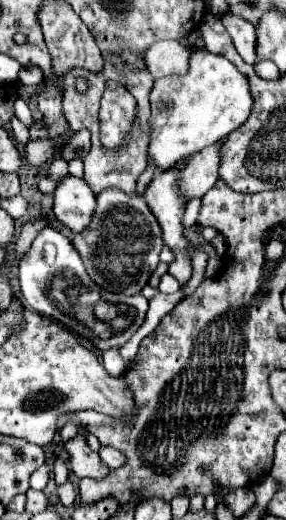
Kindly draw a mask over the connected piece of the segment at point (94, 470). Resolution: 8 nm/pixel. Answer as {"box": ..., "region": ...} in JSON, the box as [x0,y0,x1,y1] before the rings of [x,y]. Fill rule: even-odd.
{"box":[64,434,110,480],"region":[[[78,434],[72,440],[68,440],[64,444],[64,450],[70,454],[70,466],[72,466],[72,472],[78,478],[102,480],[104,476],[108,476],[110,468],[100,460],[100,456],[96,452],[92,452],[88,448],[86,438],[82,434]]]}

